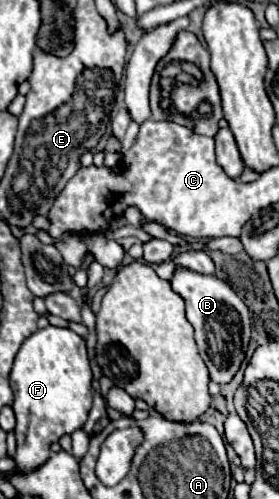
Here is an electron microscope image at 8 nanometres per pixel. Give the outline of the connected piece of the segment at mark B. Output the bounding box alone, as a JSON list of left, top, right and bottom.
[169,267,251,383]

